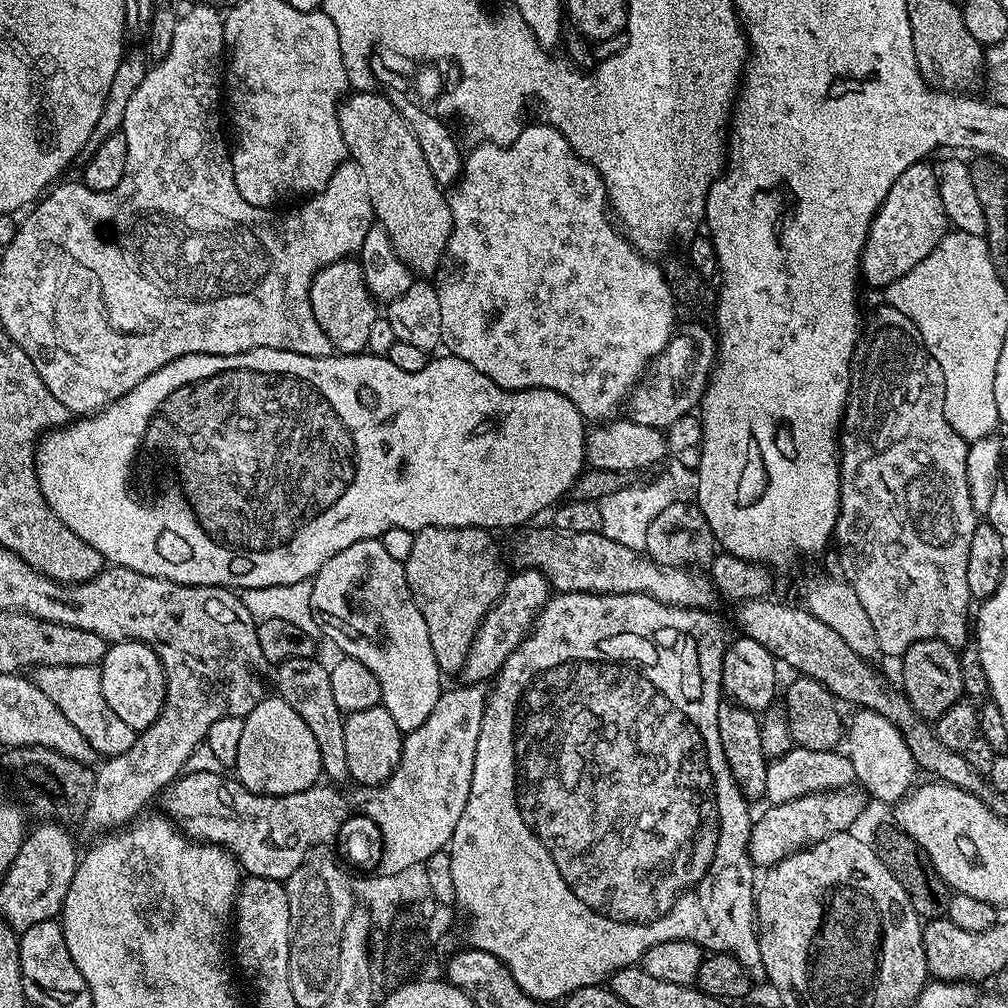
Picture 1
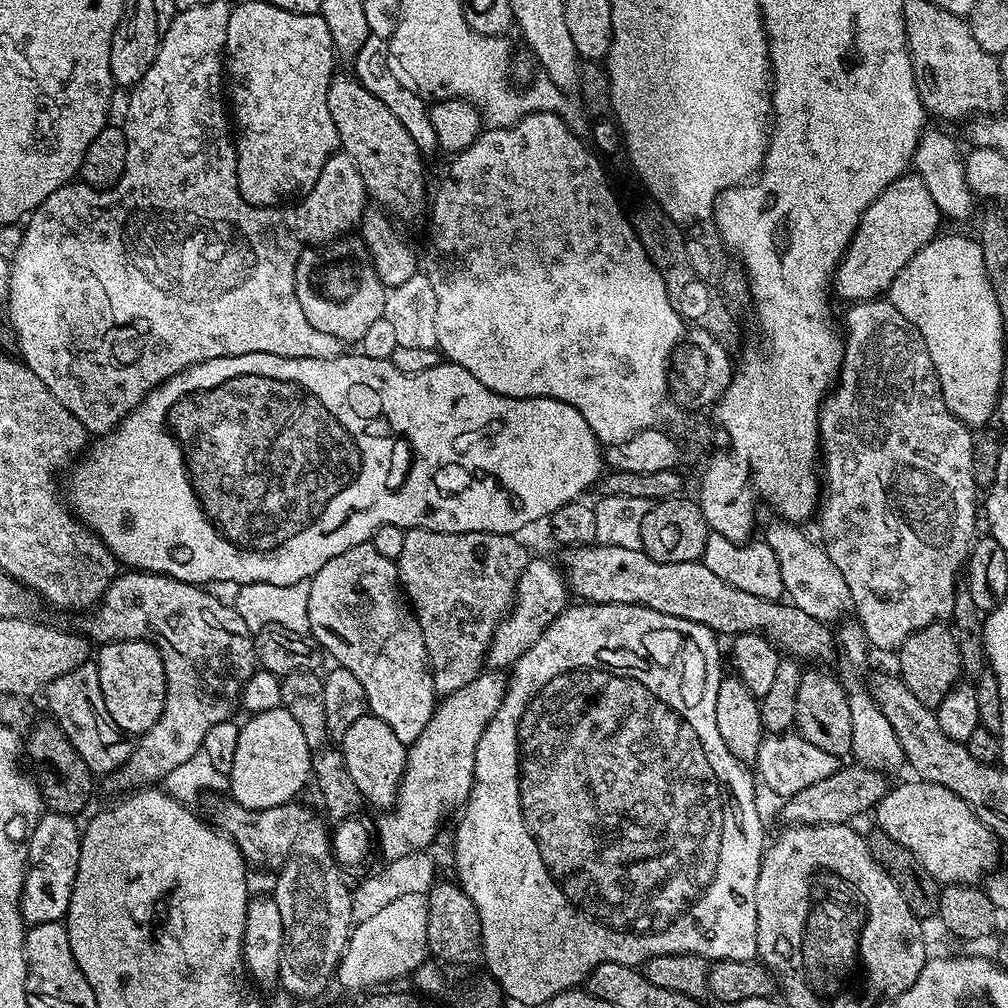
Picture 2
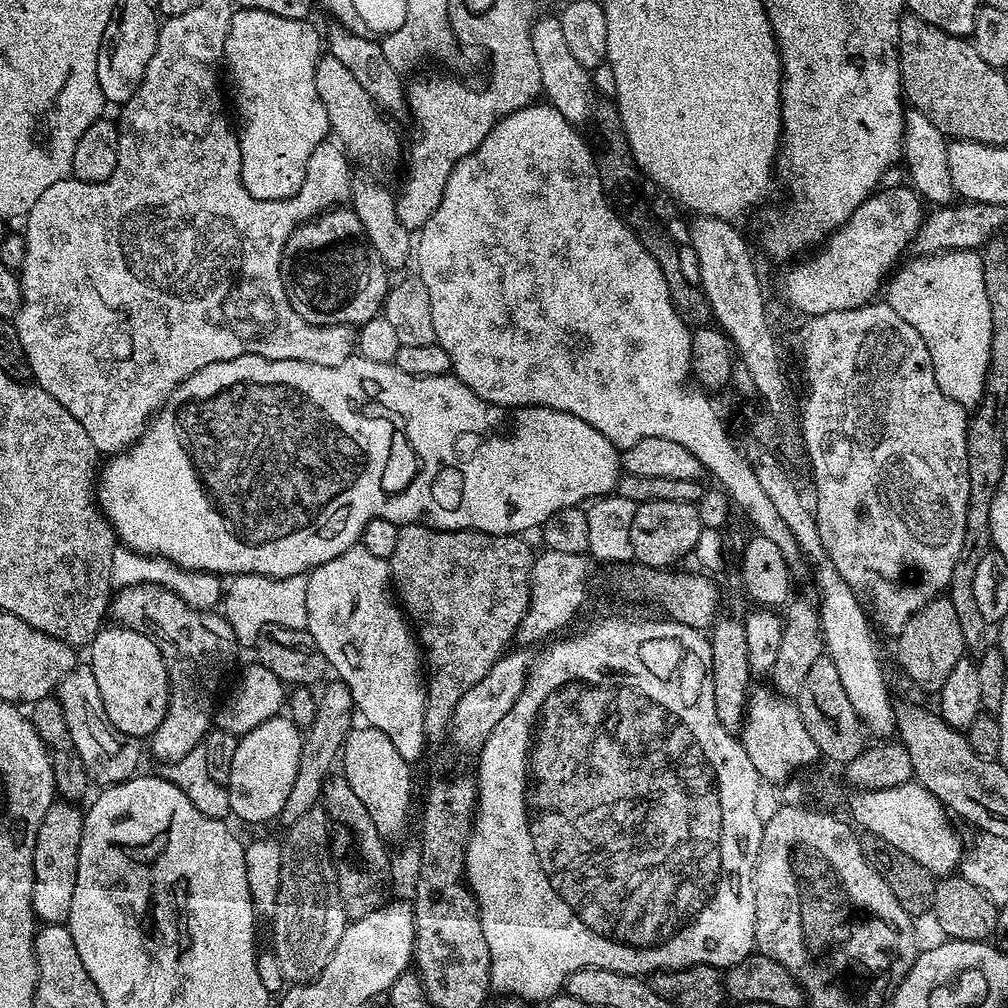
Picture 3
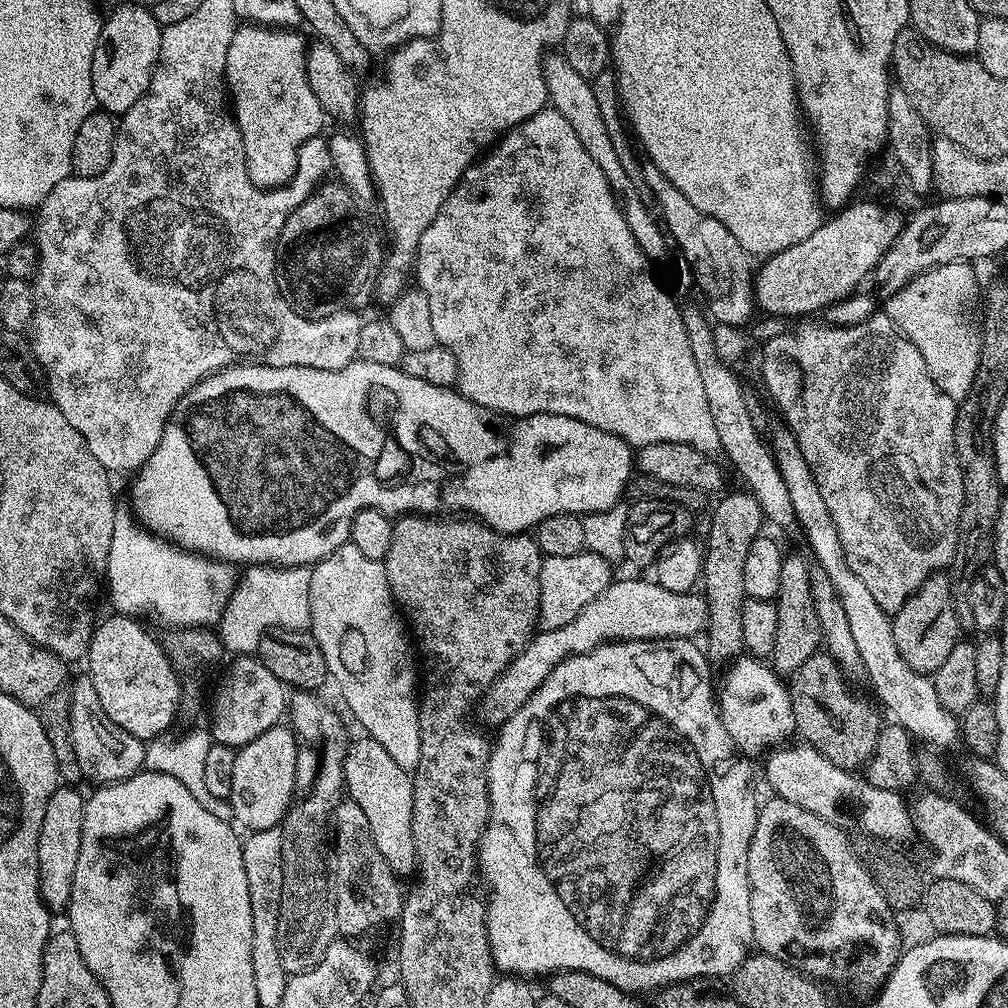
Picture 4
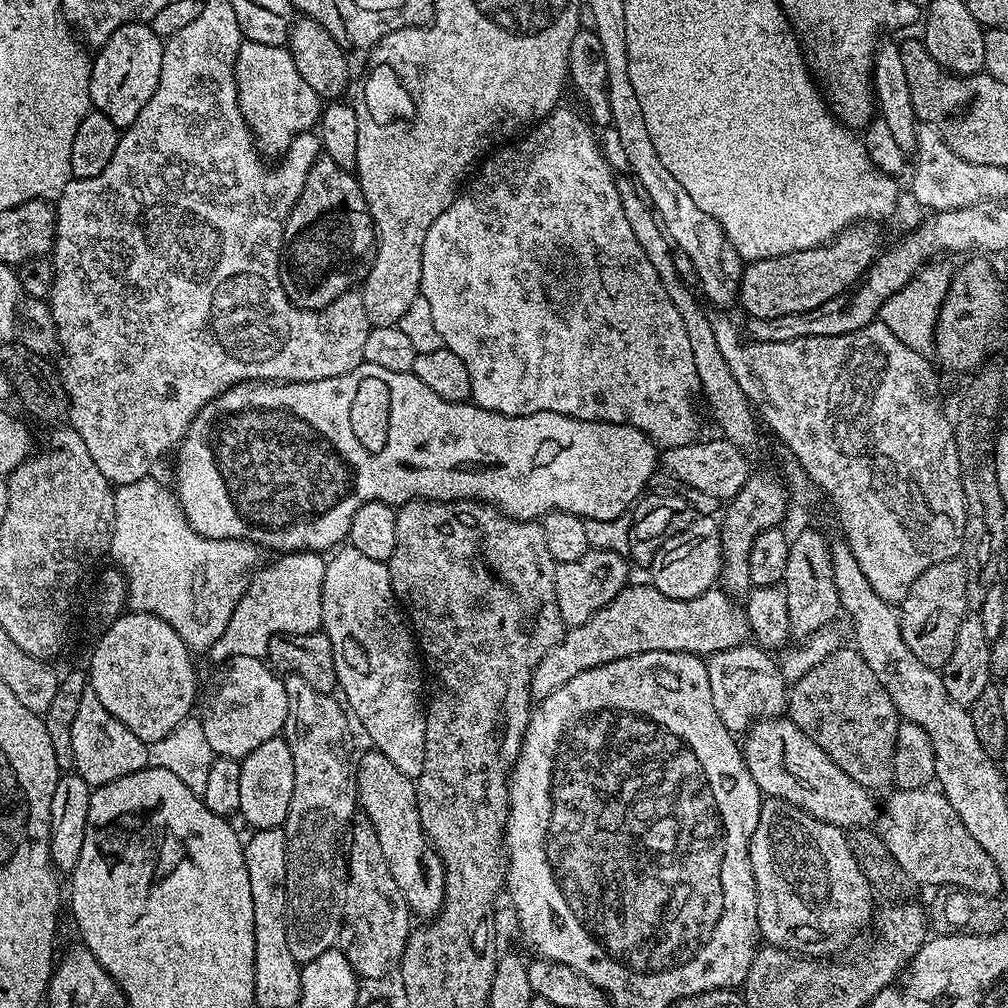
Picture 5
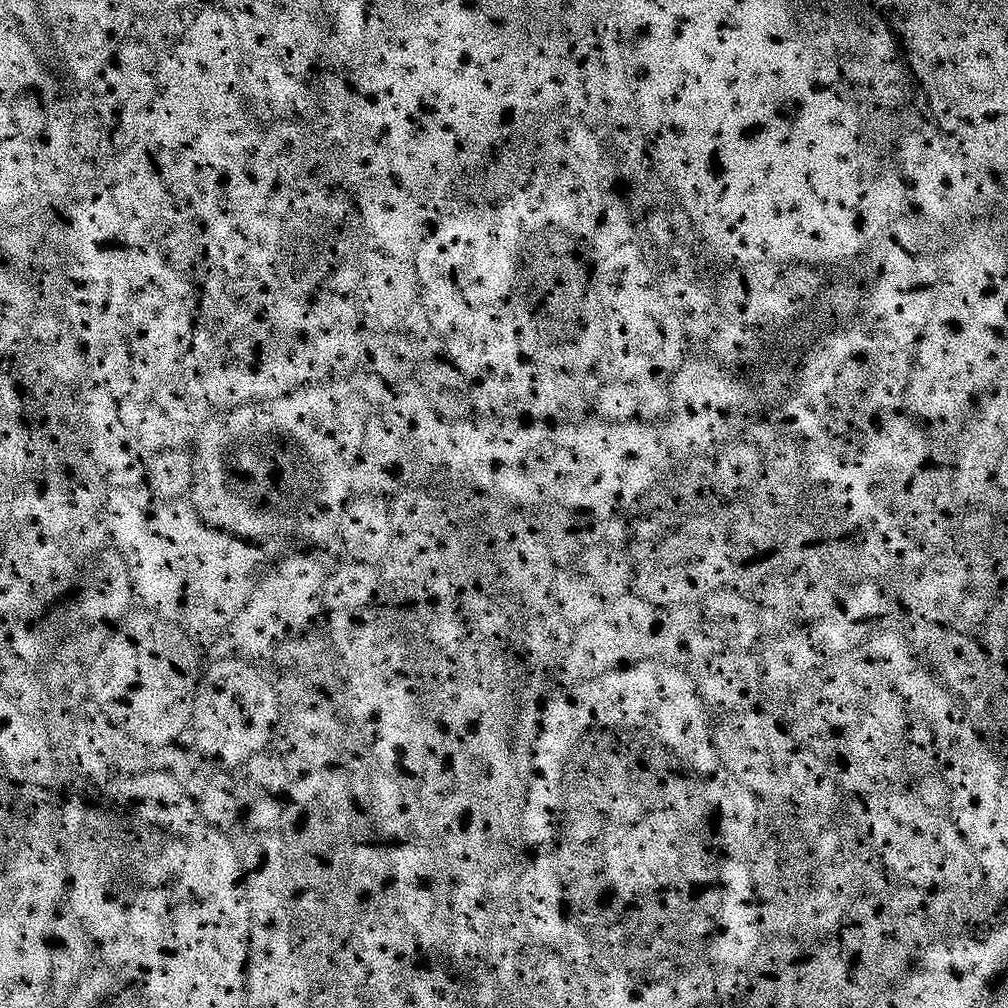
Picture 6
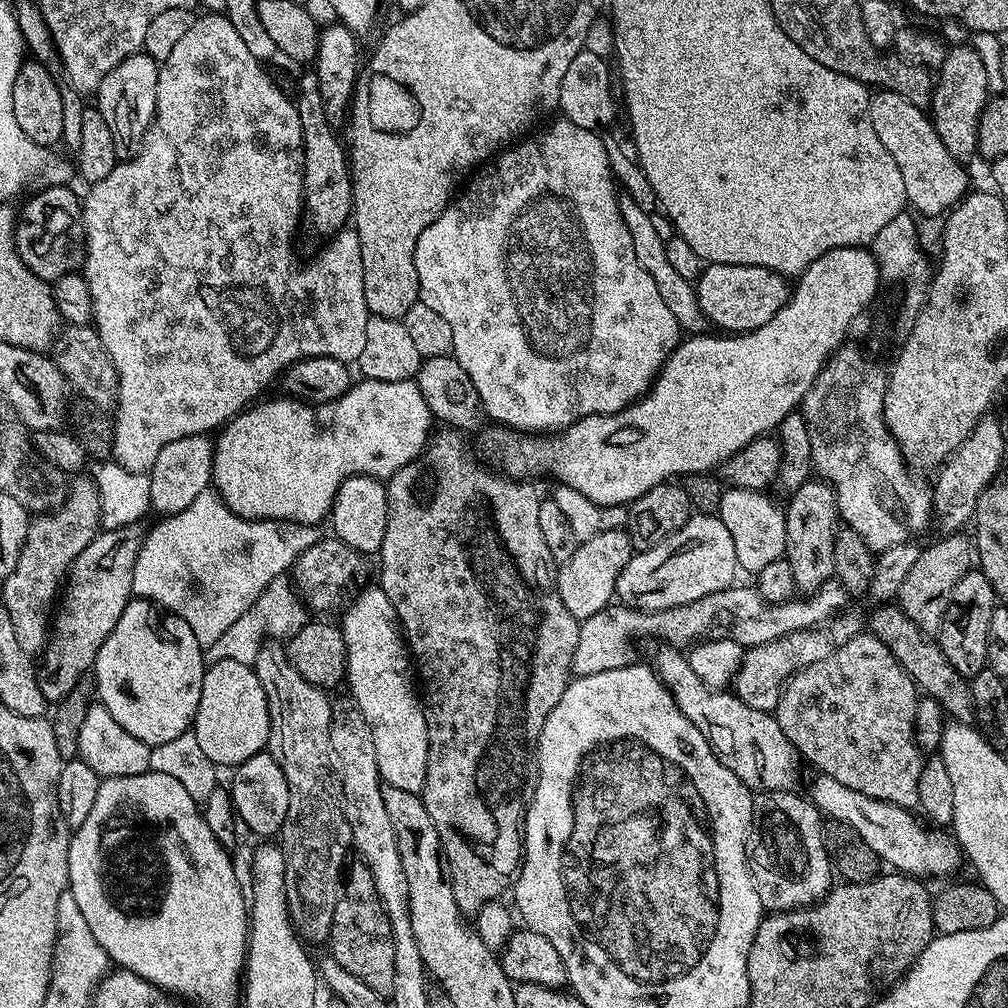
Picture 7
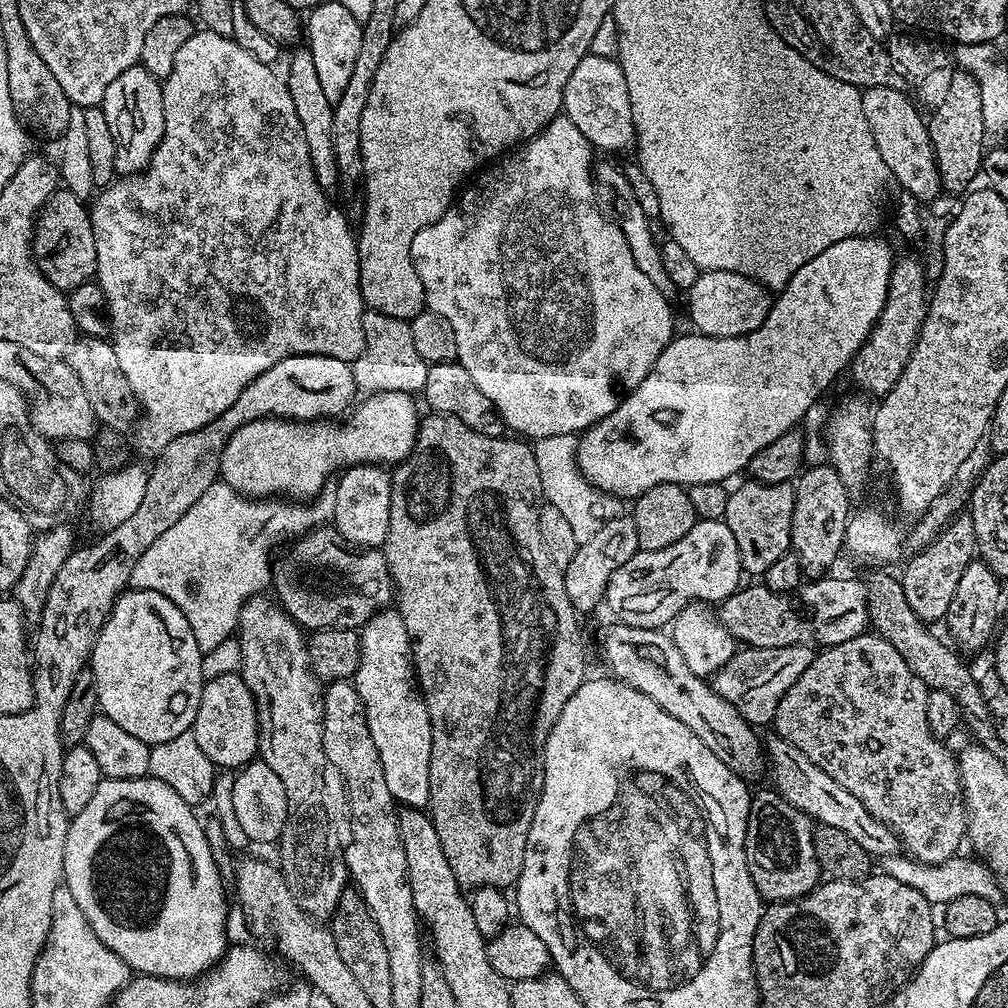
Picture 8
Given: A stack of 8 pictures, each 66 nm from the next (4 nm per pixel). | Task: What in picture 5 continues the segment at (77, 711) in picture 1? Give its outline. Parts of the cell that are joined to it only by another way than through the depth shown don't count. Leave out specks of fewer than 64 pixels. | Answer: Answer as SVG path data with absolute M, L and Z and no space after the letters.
M90 690L82 694L82 703L78 706L78 714L74 714L72 727L72 762L75 775L81 776L93 789L100 788L126 774L134 774L149 767L148 750L146 741L122 726L122 722L118 722L118 718L114 718L110 710L102 706L102 702L98 702L98 694Z

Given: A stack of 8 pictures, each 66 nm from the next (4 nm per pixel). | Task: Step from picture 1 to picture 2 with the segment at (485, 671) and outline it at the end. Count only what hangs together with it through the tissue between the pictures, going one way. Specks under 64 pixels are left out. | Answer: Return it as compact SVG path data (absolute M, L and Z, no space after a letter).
M529 559L528 565L522 570L522 578L516 583L516 598L512 601L512 610L500 621L494 630L494 638L488 647L486 664L492 670L508 670L513 664L542 638L542 634L550 626L554 618L570 604L570 589L564 579L561 565L555 559Z

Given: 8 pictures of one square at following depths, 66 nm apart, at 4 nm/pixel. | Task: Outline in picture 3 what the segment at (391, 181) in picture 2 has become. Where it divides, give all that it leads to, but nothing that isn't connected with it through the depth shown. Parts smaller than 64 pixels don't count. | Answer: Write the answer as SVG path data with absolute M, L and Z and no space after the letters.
M330 54L321 55L316 63L316 85L318 98L326 106L326 118L331 135L344 145L349 157L360 159L361 169L380 178L383 172L392 172L396 163L401 163L400 136L387 124L385 113L377 108L376 103L362 90L362 85L354 79L354 74Z

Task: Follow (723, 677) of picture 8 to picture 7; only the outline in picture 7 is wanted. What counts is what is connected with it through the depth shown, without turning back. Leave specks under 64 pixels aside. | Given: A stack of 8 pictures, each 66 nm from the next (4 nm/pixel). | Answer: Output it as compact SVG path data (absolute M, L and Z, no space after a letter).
M837 615L835 619L821 627L798 630L794 634L786 634L782 638L774 638L770 642L747 649L740 659L740 668L734 677L736 696L754 710L775 713L780 693L796 673L814 662L822 662L822 658L829 656L852 636L861 635L862 628L859 622L852 616L844 615Z

